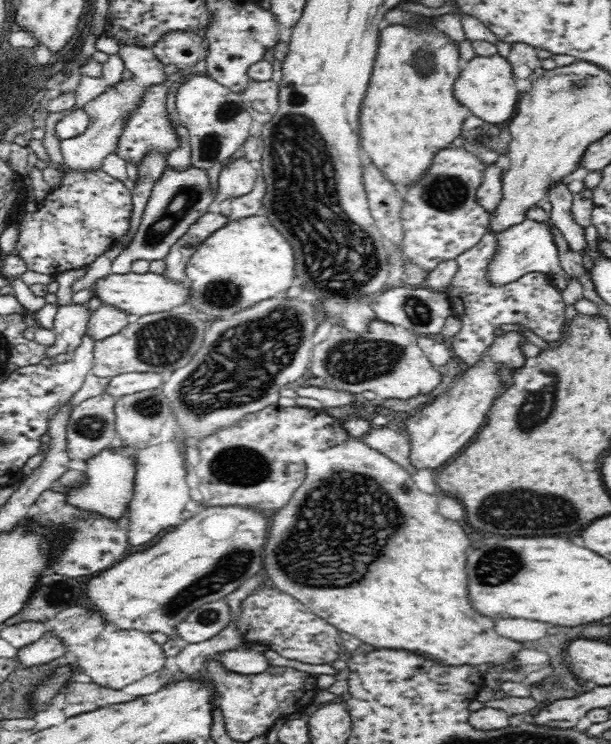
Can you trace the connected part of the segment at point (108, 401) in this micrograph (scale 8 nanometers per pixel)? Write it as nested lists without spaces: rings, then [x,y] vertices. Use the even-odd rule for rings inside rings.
[[[104,393],[84,400],[80,406],[76,406],[70,412],[70,418],[67,422],[65,451],[72,459],[90,460],[110,446],[110,442],[116,436],[116,413],[114,412],[114,406],[116,406],[117,399],[110,393]]]

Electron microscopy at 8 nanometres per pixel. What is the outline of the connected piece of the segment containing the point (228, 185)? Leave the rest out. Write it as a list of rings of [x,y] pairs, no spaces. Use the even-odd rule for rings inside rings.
[[[243,158],[236,160],[236,162],[228,165],[224,168],[218,176],[218,192],[222,198],[240,198],[240,196],[246,196],[250,194],[254,188],[254,182],[256,182],[256,174],[260,173],[259,165],[250,163]]]

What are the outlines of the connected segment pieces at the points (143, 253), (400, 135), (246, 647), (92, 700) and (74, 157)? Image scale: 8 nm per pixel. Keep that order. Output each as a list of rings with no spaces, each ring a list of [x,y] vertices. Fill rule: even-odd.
[[[192,166],[180,172],[166,168],[162,178],[156,180],[156,184],[152,188],[152,194],[144,207],[141,221],[131,241],[112,260],[112,273],[128,274],[134,260],[164,260],[177,240],[188,232],[192,224],[198,222],[200,216],[208,213],[212,201],[206,171]]]
[[[414,20],[412,24],[383,24],[379,48],[369,80],[366,96],[359,110],[359,143],[372,163],[399,188],[415,183],[432,164],[435,152],[450,146],[461,134],[464,121],[472,115],[452,95],[454,79],[462,67],[459,43],[438,30],[433,20]]]
[[[243,644],[242,647],[236,648],[236,650],[230,650],[230,652],[224,652],[224,654],[212,657],[220,659],[224,667],[228,668],[228,671],[238,672],[242,675],[255,675],[270,666],[267,657],[263,654],[266,649],[268,648],[265,648],[264,645]]]
[[[94,681],[89,683],[73,682],[64,692],[66,702],[64,702],[62,710],[66,716],[78,716],[84,712],[92,712],[96,708],[106,708],[112,704],[124,704],[124,702],[138,698],[138,696],[124,694],[122,690],[98,686]]]
[[[92,100],[84,104],[84,109],[89,114],[89,123],[86,130],[78,136],[61,139],[60,150],[63,166],[67,171],[76,173],[90,173],[102,169],[104,158],[113,153],[116,142],[119,141],[121,128],[125,119],[135,109],[132,102],[114,102],[114,100]]]

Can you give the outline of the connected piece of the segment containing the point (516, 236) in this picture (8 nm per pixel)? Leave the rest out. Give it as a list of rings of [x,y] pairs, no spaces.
[[[526,219],[521,223],[503,228],[497,233],[494,232],[497,247],[487,266],[487,283],[494,288],[506,286],[514,280],[518,280],[521,276],[530,272],[543,272],[549,276],[552,274],[560,274],[566,279],[570,278],[570,274],[560,266],[558,260],[557,248],[555,242],[550,236],[549,230],[545,224],[534,222]]]

